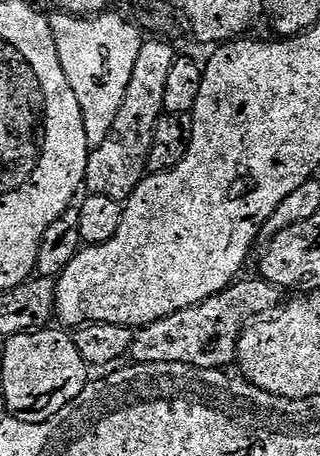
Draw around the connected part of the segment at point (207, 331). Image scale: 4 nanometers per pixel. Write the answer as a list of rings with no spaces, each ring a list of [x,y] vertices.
[[[261,277],[246,278],[239,278],[199,307],[189,307],[180,313],[172,313],[141,328],[130,346],[129,358],[135,364],[183,363],[206,370],[229,368],[229,363],[231,365],[235,362],[238,341],[248,324],[280,303],[279,288],[271,287]]]

